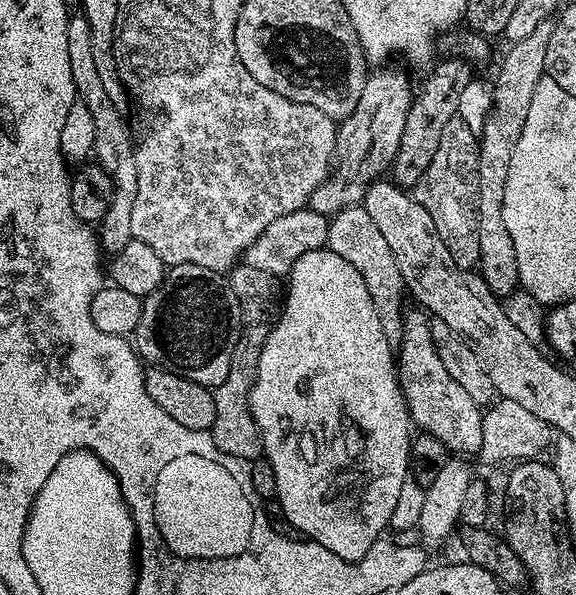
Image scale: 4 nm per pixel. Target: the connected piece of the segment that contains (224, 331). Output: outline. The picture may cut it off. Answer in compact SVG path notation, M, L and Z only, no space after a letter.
M184 263L170 266L161 286L144 296L135 332L135 350L146 364L179 373L199 385L216 389L220 383L227 381L231 357L240 335L239 301L235 301L235 289L231 289L228 278L222 272L203 269L203 265Z

